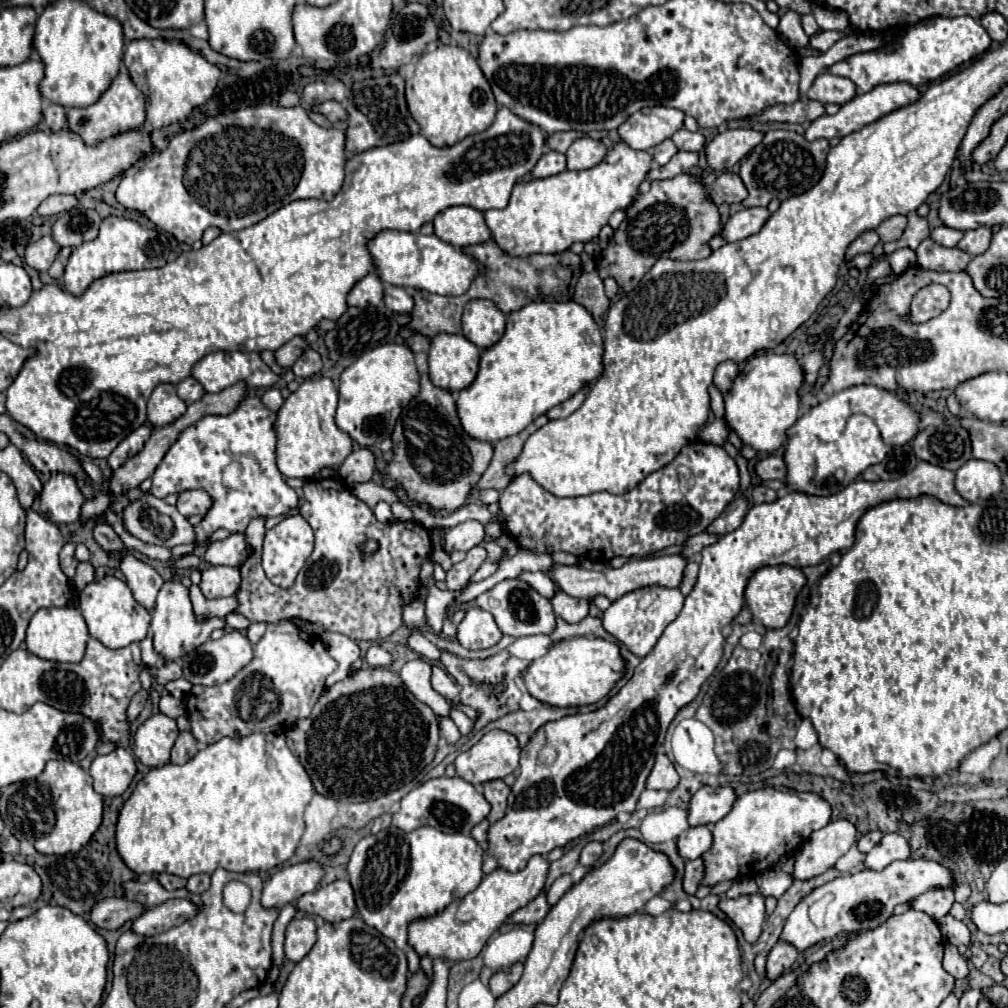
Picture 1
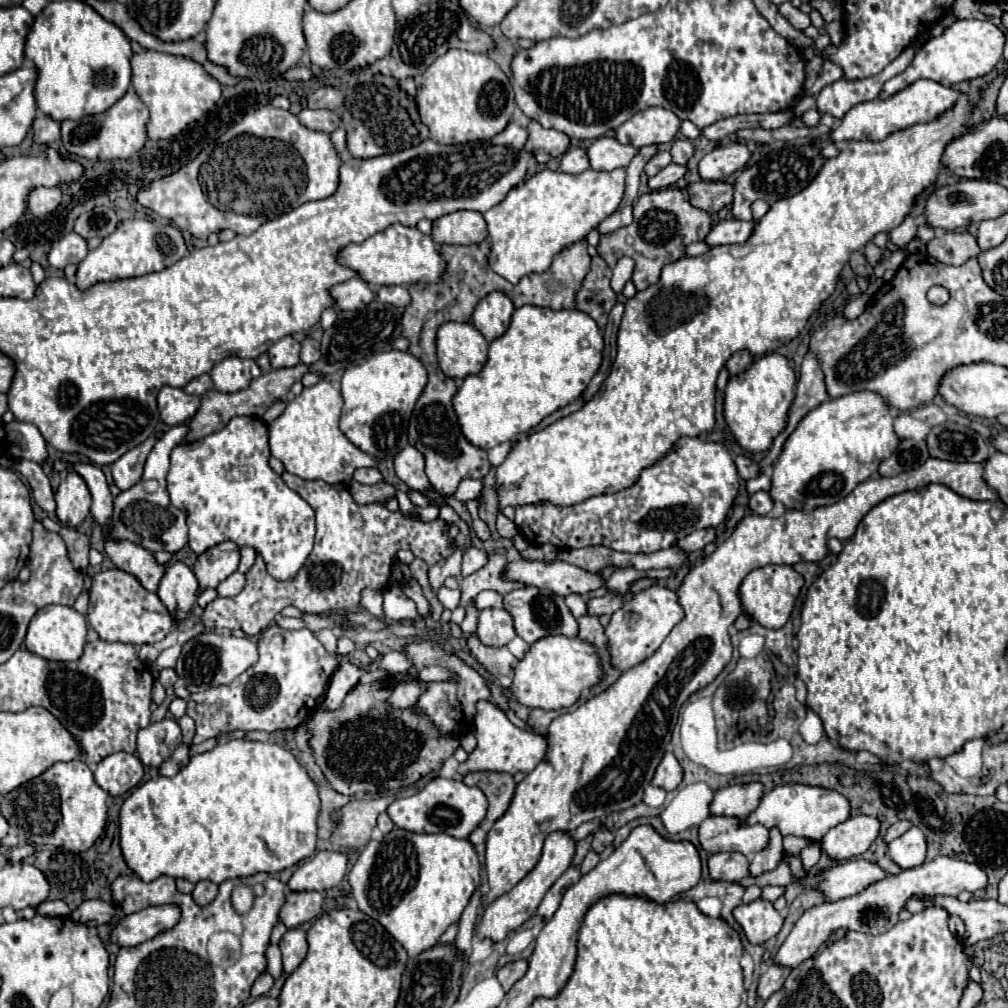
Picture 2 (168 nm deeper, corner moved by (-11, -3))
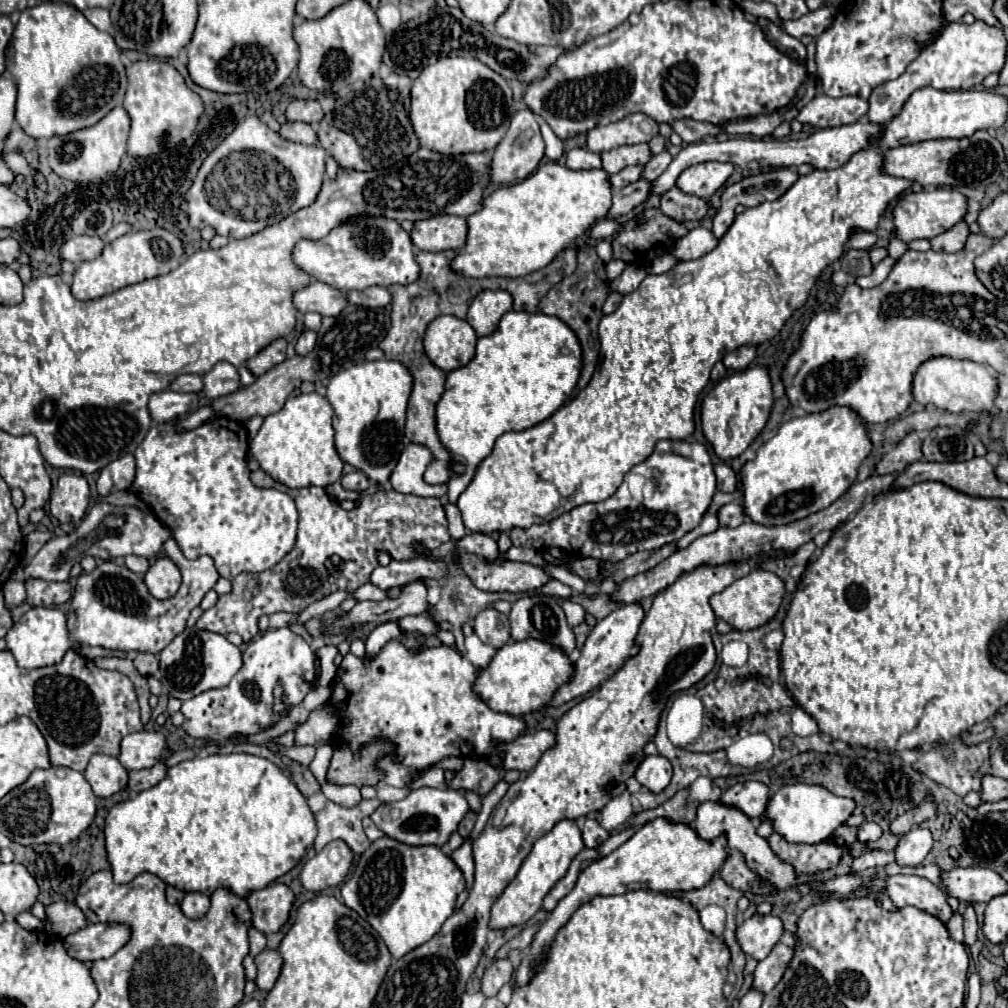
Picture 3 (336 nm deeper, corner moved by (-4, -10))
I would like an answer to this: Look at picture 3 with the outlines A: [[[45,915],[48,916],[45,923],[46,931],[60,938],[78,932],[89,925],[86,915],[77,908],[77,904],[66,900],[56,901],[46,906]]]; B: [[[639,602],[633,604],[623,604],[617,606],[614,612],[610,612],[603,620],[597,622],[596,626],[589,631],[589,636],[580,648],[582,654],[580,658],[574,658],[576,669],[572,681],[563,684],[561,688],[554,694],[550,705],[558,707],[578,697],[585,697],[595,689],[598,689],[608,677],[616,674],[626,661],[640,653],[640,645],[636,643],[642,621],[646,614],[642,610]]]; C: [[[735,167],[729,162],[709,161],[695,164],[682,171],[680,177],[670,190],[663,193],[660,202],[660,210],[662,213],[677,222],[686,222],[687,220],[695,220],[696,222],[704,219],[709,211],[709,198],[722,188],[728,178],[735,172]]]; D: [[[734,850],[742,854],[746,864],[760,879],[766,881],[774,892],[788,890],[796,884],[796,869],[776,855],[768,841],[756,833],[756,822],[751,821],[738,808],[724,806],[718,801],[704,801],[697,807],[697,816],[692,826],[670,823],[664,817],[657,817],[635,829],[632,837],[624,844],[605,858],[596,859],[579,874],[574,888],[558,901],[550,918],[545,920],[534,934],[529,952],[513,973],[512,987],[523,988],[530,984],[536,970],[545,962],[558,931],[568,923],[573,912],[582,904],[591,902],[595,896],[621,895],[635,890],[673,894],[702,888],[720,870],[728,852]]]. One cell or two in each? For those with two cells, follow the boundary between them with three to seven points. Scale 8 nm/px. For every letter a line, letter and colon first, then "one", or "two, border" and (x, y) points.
A: one
B: one
C: two, border (674, 185), (689, 194), (707, 199)
D: two, border (692, 826), (707, 841), (722, 835), (725, 838), (725, 845), (728, 851)

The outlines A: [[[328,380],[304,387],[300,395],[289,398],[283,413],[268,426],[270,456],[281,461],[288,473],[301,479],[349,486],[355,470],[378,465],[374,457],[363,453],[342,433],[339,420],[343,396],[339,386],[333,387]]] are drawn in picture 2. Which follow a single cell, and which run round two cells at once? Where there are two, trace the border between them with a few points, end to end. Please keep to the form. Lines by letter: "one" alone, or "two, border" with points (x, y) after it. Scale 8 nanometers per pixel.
A: one

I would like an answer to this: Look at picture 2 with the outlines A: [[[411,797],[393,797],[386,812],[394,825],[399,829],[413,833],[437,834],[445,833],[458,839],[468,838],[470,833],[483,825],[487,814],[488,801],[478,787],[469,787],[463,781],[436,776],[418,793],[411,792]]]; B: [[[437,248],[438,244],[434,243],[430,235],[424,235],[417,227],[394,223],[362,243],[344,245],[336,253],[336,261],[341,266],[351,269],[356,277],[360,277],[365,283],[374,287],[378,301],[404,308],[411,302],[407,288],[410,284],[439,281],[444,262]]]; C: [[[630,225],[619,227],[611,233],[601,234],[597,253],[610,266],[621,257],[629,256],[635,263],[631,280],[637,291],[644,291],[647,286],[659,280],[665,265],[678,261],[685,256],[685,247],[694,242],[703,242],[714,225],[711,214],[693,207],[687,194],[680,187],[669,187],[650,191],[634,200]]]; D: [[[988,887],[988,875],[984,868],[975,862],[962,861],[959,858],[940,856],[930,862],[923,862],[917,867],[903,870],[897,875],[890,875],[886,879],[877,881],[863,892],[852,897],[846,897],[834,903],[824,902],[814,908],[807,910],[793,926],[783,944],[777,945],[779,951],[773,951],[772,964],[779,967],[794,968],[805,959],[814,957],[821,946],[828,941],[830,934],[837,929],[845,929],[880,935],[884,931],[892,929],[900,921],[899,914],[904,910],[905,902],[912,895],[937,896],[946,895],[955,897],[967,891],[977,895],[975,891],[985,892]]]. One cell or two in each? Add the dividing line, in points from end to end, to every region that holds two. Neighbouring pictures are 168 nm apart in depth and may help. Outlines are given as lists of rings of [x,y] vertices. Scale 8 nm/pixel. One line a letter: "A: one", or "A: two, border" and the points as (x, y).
A: one
B: two, border (374, 287), (383, 284), (401, 284), (406, 287)
C: one
D: one

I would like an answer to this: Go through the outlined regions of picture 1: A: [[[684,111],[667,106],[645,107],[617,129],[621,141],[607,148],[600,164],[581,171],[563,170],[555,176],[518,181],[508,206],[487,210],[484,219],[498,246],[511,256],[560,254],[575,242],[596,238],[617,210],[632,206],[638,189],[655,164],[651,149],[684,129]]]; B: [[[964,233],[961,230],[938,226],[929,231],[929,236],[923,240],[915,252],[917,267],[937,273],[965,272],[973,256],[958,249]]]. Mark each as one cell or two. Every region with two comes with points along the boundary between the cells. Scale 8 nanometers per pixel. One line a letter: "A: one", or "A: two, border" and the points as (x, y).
A: two, border (621, 141), (627, 143), (633, 149), (650, 151)
B: two, border (928, 238), (945, 247), (956, 247)

